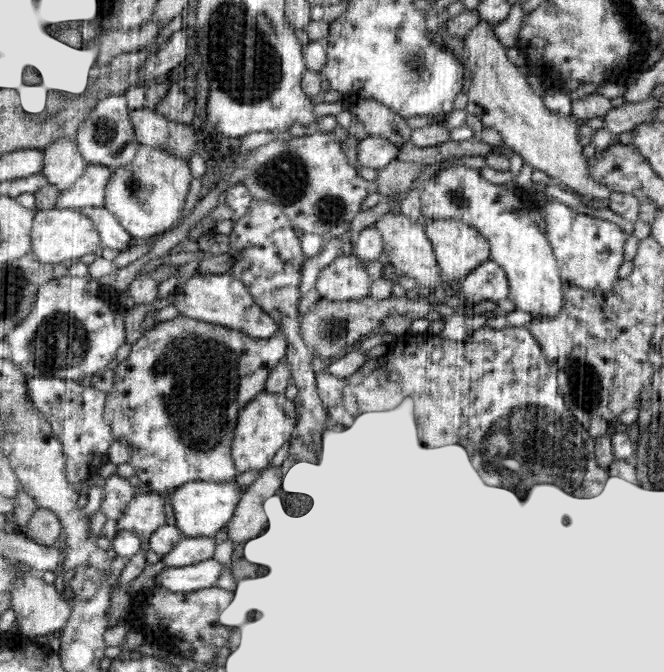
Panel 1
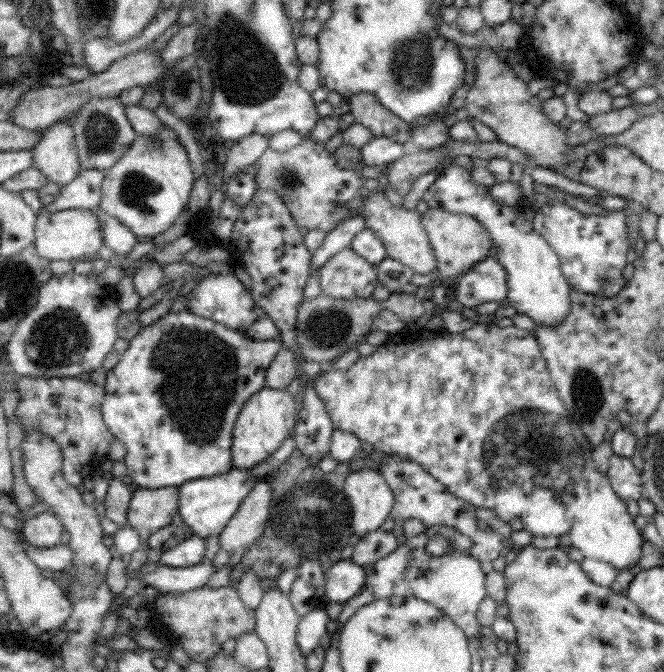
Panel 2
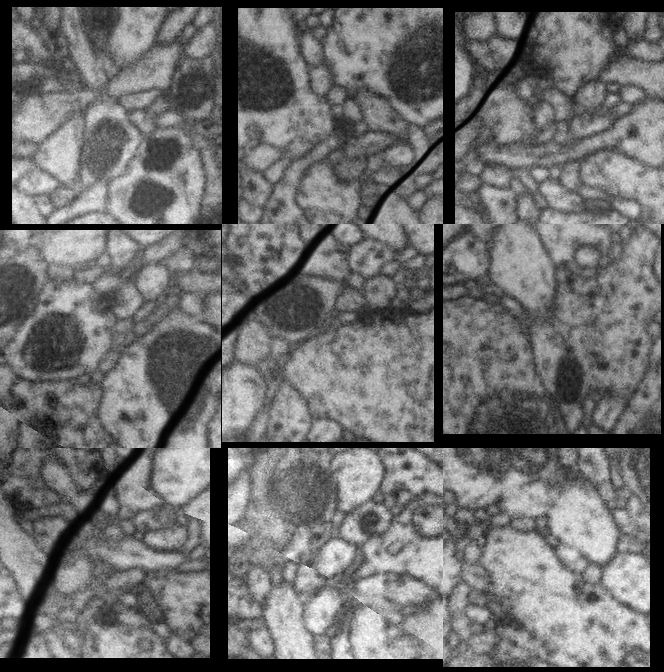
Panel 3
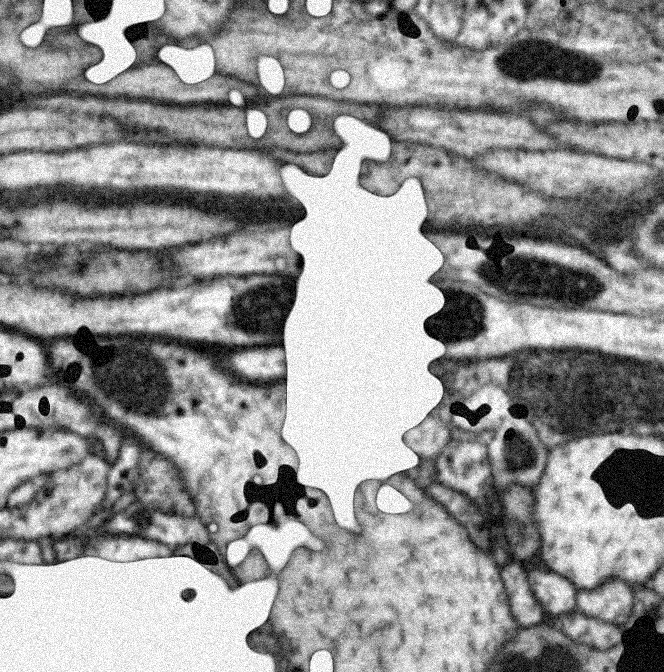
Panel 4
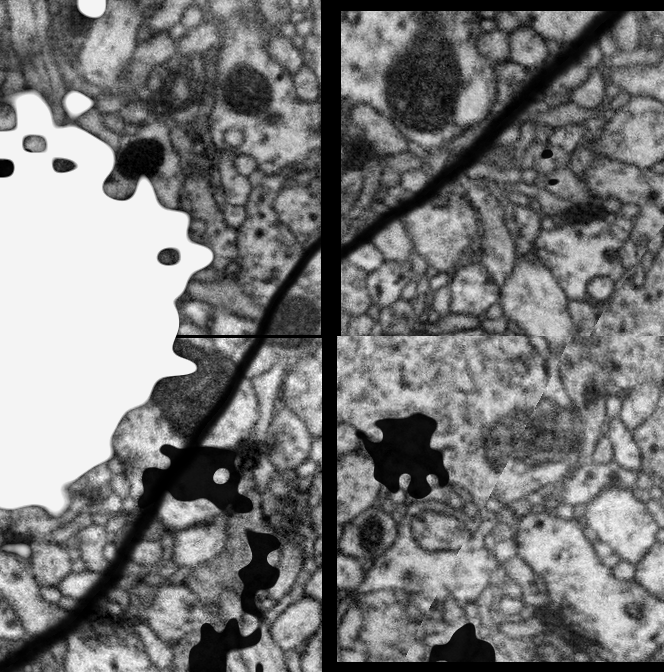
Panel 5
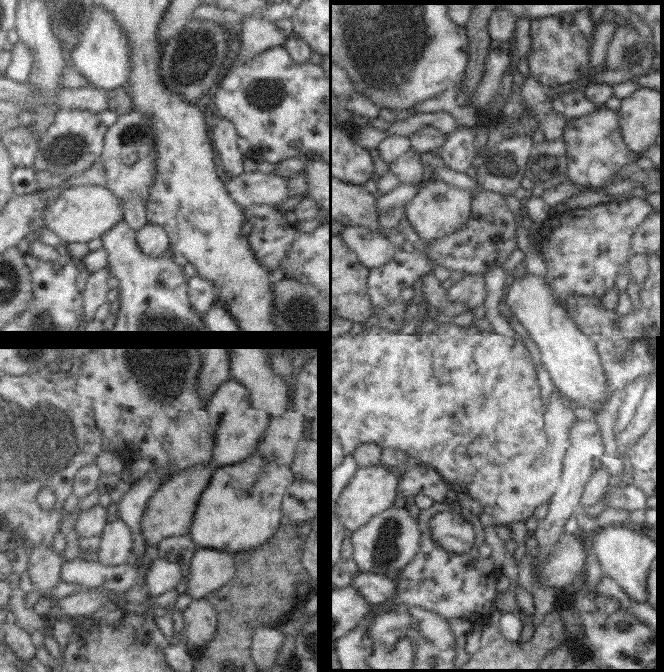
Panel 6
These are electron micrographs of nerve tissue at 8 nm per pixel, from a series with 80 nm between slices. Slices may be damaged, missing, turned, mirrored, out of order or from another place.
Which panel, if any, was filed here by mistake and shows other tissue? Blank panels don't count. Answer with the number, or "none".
4

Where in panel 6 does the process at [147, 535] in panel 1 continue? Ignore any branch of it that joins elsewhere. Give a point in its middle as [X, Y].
[170, 513]

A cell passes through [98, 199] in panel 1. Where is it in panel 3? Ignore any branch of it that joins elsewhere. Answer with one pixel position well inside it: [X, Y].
[93, 199]

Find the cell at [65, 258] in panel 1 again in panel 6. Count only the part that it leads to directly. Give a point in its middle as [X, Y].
[84, 214]

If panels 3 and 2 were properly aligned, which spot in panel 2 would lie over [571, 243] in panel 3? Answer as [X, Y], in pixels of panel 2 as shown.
[589, 266]

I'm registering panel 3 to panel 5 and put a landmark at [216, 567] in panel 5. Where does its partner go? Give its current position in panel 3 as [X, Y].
[249, 553]

